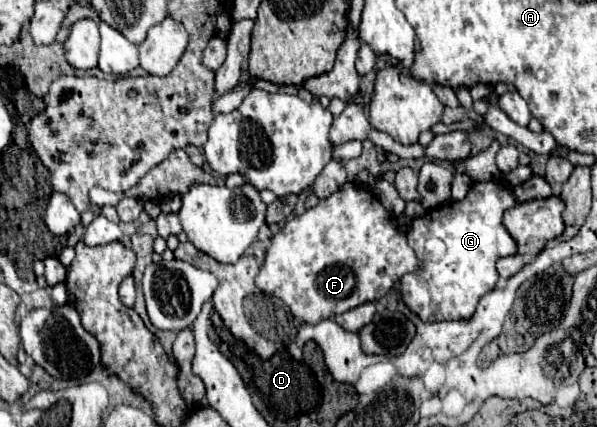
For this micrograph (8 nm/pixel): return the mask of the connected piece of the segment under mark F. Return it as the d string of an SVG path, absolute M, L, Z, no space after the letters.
M348 181L342 189L322 199L316 207L288 219L284 227L278 229L266 251L256 285L264 293L282 299L290 307L294 319L304 323L320 323L358 305L378 301L394 287L394 283L402 279L402 275L414 273L418 269L420 261L414 249L406 243L406 235L398 229L396 217L382 207L374 193L362 191Z

